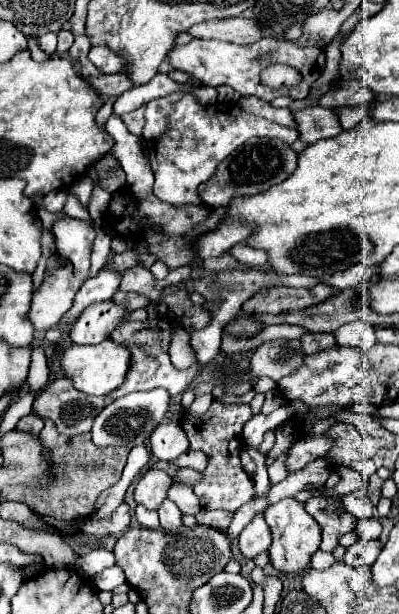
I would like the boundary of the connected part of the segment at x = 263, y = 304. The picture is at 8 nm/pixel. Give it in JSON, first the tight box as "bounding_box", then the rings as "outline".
{"bounding_box":[241,284,335,314],"outline":[[[317,284],[313,288],[271,288],[263,294],[253,296],[241,306],[241,312],[253,314],[253,312],[269,312],[269,314],[281,314],[285,310],[311,306],[313,302],[323,302],[333,294],[335,288],[327,284]]]}

